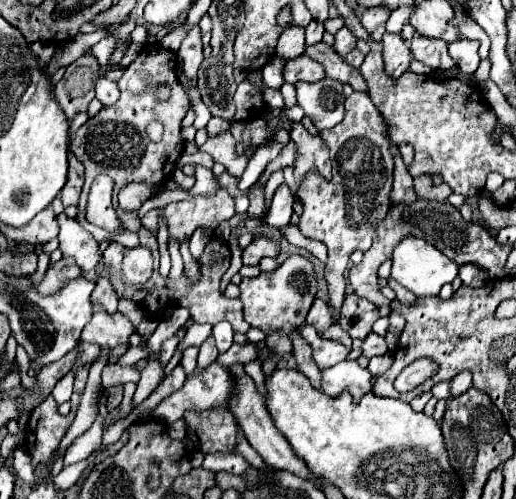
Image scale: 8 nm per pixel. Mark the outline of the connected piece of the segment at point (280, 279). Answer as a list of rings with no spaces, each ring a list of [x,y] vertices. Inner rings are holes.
[[[291,255],[283,265],[279,265],[273,273],[261,273],[255,279],[241,281],[241,301],[245,305],[245,321],[251,327],[261,329],[263,333],[281,329],[289,335],[293,327],[301,325],[309,313],[309,307],[315,299],[317,279],[313,271],[313,263],[301,255]]]

